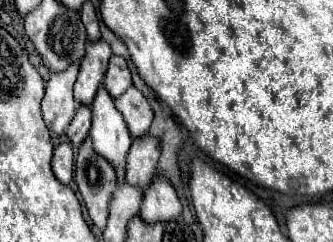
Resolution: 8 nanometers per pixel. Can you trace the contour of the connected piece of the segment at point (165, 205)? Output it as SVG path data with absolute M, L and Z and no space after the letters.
M155 178L153 184L143 192L139 216L149 220L149 224L167 224L169 220L177 220L181 216L181 202L175 190L165 180Z

